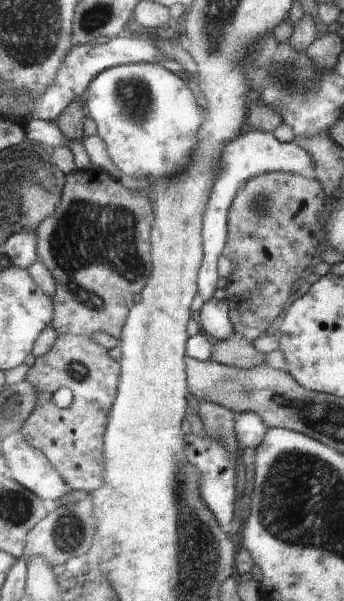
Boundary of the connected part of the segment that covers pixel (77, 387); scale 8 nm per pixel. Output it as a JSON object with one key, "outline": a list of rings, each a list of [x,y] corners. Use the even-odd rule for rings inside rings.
{"outline":[[[75,334],[58,335],[52,352],[46,356],[37,358],[36,363],[30,368],[26,381],[38,386],[40,400],[32,414],[29,422],[21,431],[24,436],[47,454],[52,461],[52,466],[58,470],[62,480],[75,490],[88,490],[93,493],[103,485],[104,475],[104,434],[107,432],[107,425],[110,421],[110,412],[114,408],[116,397],[119,394],[120,378],[123,376],[120,361],[116,361],[116,354],[112,350],[106,350],[104,346],[96,344],[92,338]],[[60,388],[69,388],[73,394],[73,400],[69,407],[60,408],[53,401],[54,392]]]}

